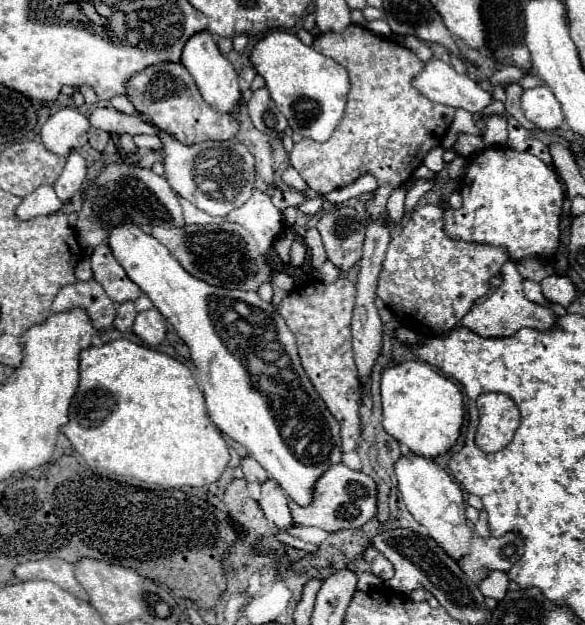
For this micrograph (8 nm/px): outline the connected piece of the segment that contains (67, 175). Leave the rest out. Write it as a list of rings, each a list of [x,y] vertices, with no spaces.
[[[70,153],[60,177],[54,183],[56,195],[62,203],[68,203],[76,193],[82,191],[87,176],[86,161],[78,153]]]

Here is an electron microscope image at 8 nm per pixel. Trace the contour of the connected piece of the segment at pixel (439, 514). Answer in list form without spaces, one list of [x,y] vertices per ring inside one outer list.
[[[410,453],[410,457],[402,457],[396,463],[396,477],[398,477],[398,489],[412,517],[428,529],[430,537],[454,561],[460,561],[462,555],[466,555],[466,551],[470,549],[470,537],[472,537],[472,527],[464,515],[466,503],[460,485],[452,481],[452,477],[432,459],[418,457],[414,453]]]

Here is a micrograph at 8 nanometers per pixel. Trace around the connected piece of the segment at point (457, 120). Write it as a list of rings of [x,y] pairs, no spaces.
[[[458,109],[458,111],[456,111],[456,117],[454,117],[454,121],[452,121],[452,125],[450,125],[444,141],[442,141],[442,147],[444,147],[444,149],[448,149],[448,147],[456,141],[458,131],[462,131],[462,133],[472,133],[472,135],[482,135],[482,131],[480,131],[480,129],[476,127],[476,123],[472,121],[472,115],[470,115],[468,111],[464,111],[464,109]]]

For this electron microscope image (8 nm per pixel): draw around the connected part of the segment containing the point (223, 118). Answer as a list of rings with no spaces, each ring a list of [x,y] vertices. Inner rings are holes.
[[[158,63],[158,65],[150,65],[144,71],[136,73],[130,77],[130,81],[126,83],[126,97],[128,101],[136,107],[138,113],[144,113],[152,119],[152,123],[156,127],[160,127],[162,131],[174,135],[180,143],[202,143],[202,141],[226,141],[226,139],[234,139],[238,133],[238,121],[234,117],[234,113],[218,113],[214,111],[200,95],[192,75],[188,73],[188,69],[182,63]]]

